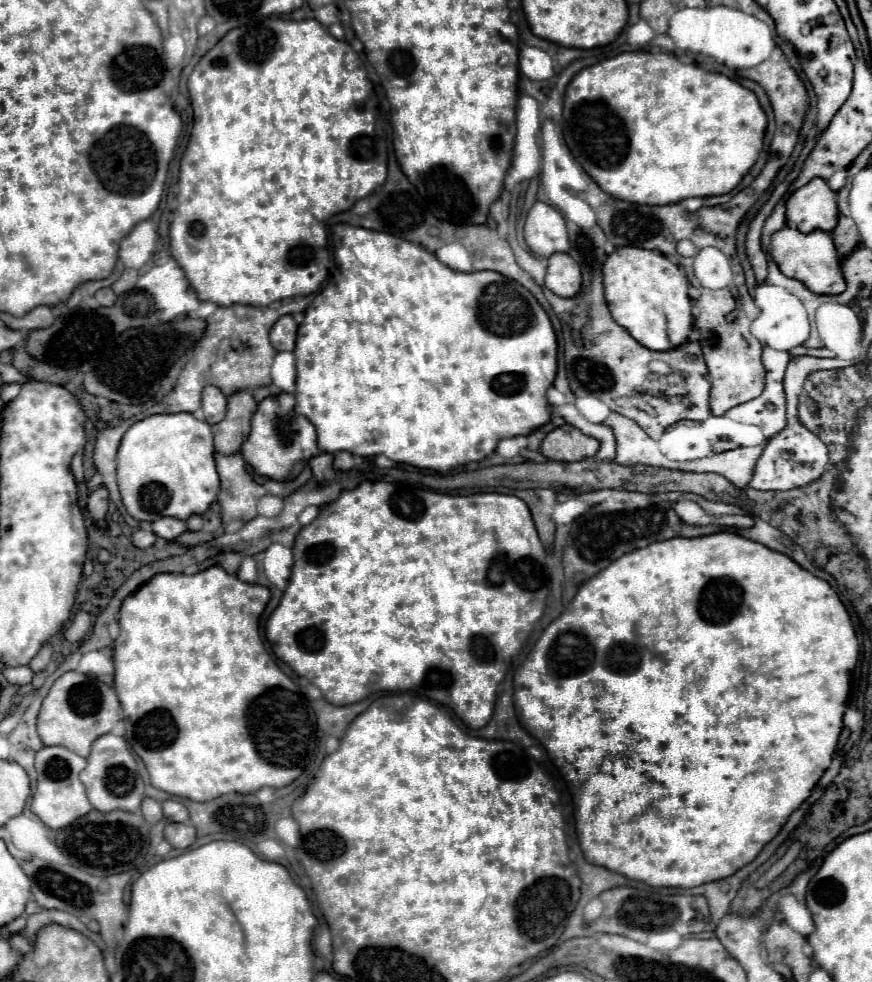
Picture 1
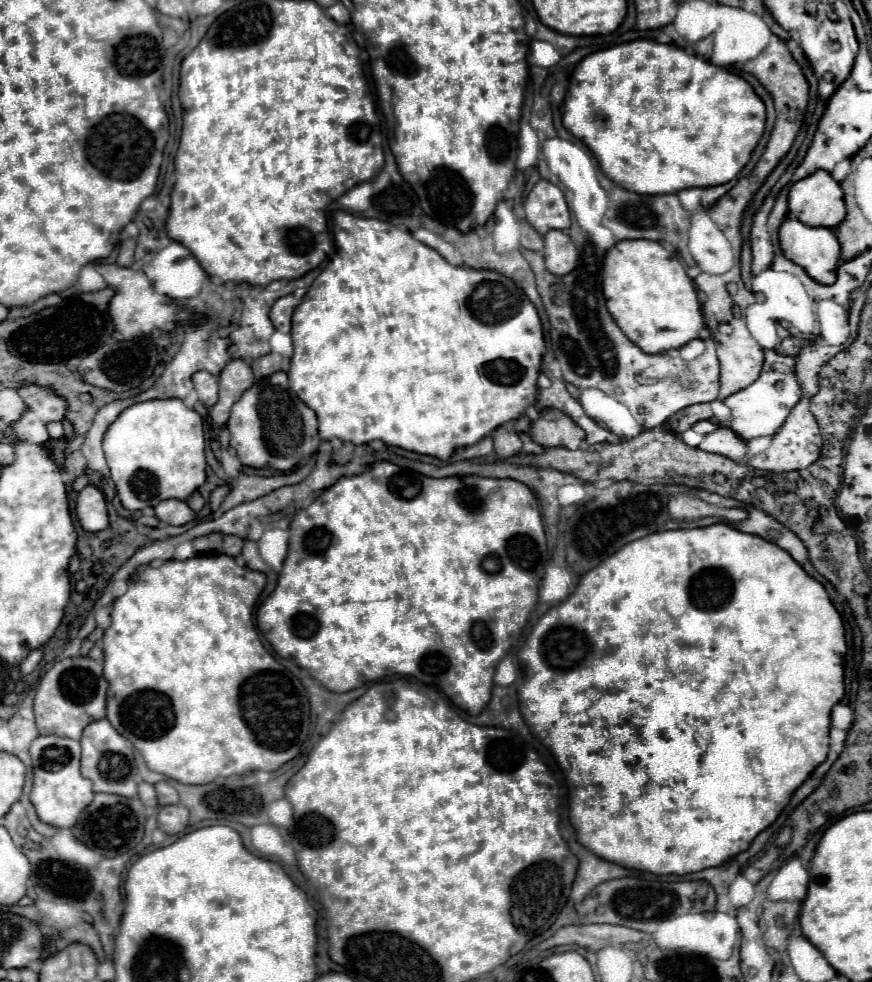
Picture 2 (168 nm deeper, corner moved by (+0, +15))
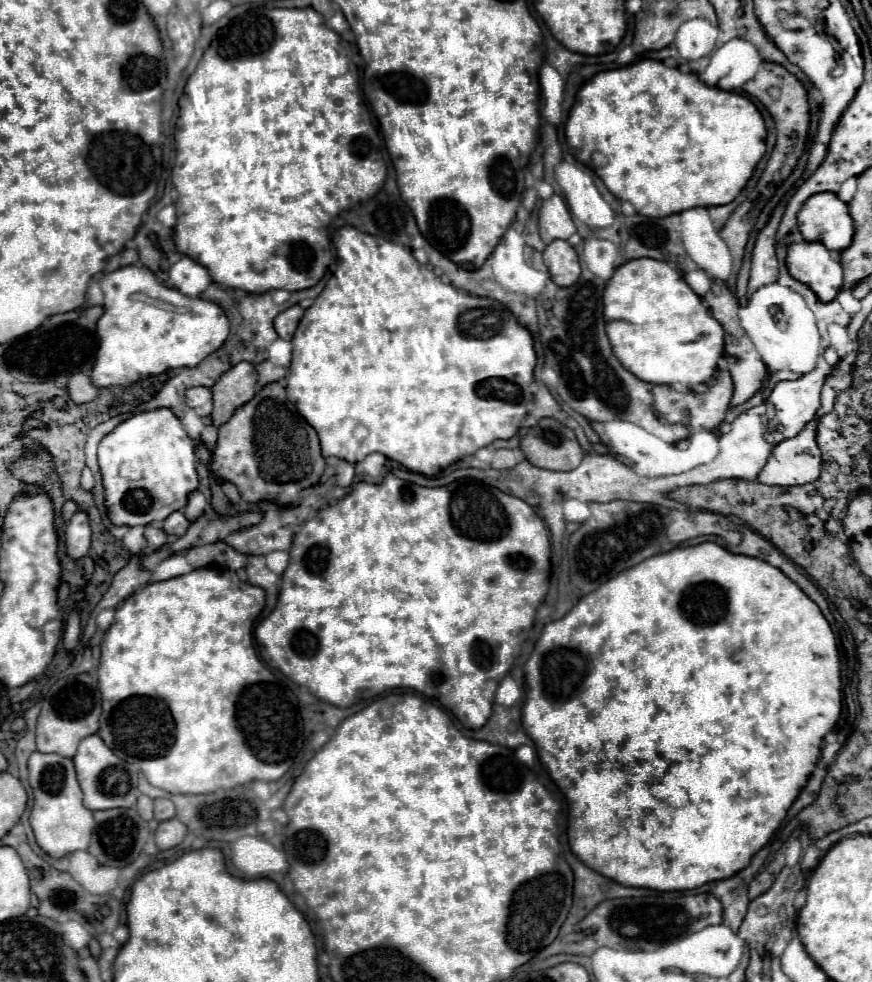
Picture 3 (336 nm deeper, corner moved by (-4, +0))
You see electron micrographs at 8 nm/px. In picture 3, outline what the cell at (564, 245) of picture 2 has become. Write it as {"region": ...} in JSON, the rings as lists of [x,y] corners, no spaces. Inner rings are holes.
{"region":[[[556,239],[542,251],[550,277],[560,287],[570,287],[580,277],[580,263],[574,247],[568,241]]]}

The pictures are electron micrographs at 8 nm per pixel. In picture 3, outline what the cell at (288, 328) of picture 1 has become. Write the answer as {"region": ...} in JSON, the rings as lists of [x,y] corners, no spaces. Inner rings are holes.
{"region":[[[292,305],[286,311],[282,311],[280,315],[276,315],[276,319],[274,319],[276,333],[282,339],[290,341],[292,335],[294,335],[294,331],[296,331],[296,327],[298,327],[298,321],[302,319],[302,315],[304,315],[304,309],[300,305]]]}

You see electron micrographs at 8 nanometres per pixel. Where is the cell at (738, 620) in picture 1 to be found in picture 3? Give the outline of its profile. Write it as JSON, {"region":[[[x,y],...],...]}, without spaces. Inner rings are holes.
{"region":[[[700,543],[654,555],[602,583],[596,591],[584,595],[562,619],[544,627],[524,671],[526,701],[522,727],[534,741],[540,763],[568,799],[570,849],[586,867],[624,887],[686,891],[742,871],[752,855],[773,839],[820,757],[824,735],[836,725],[842,711],[836,639],[818,605],[776,567],[768,567],[760,559],[734,555],[718,543]]]}

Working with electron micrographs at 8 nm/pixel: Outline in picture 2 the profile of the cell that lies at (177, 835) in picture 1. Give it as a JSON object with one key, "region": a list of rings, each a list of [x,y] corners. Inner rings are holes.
{"region":[[[182,804],[162,806],[158,812],[158,826],[166,834],[182,834],[188,826],[188,816],[190,812]]]}

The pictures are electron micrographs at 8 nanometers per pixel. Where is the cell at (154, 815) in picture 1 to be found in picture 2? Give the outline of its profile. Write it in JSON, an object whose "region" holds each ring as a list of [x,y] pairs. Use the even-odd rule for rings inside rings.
{"region":[[[148,782],[138,784],[138,796],[146,806],[150,806],[150,808],[158,806],[158,796],[156,796],[156,790],[152,784],[148,784]]]}

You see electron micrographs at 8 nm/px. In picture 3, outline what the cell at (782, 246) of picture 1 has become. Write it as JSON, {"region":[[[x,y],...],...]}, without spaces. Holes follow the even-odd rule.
{"region":[[[790,243],[786,257],[788,273],[808,285],[814,295],[828,303],[842,289],[842,267],[838,259],[822,243]]]}

